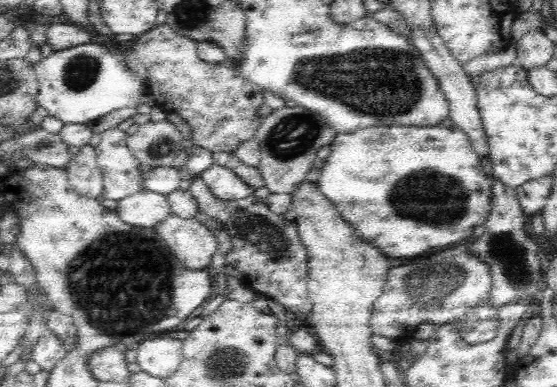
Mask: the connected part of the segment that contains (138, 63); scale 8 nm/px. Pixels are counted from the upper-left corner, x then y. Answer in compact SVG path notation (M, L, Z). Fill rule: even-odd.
M166 24L152 28L148 33L138 36L134 47L124 47L127 53L126 67L142 76L147 92L153 97L155 105L165 112L178 114L190 124L192 141L195 146L208 149L212 154L218 151L235 153L242 140L254 135L261 122L261 116L256 116L256 110L268 103L268 94L259 85L246 78L238 77L228 63L210 64L198 59L197 42L184 35L178 35Z

